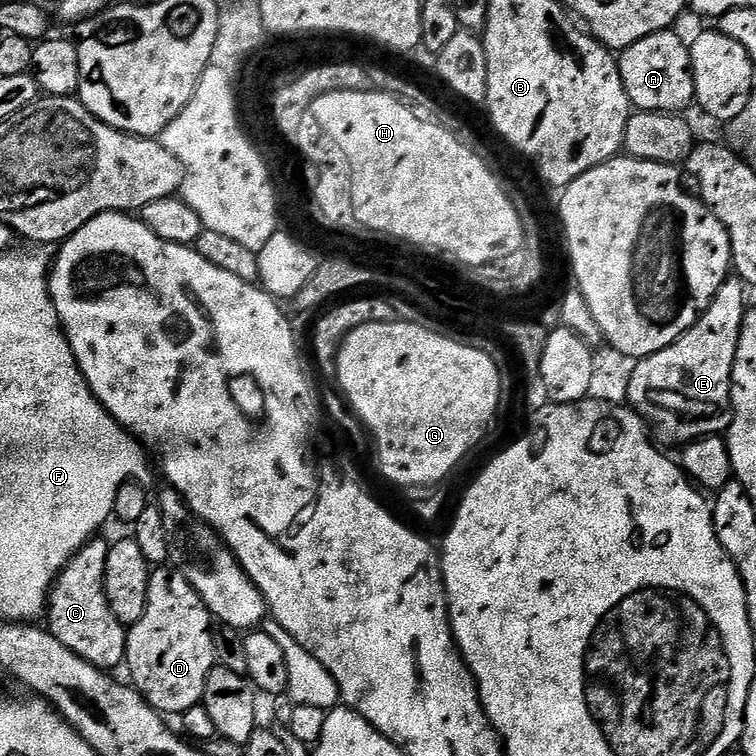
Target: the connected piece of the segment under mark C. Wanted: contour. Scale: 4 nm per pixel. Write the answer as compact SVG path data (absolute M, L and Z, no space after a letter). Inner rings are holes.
M93 538L88 545L61 570L56 583L50 589L46 605L46 627L62 646L66 646L78 658L90 662L95 668L116 670L125 663L128 654L128 633L125 625L114 618L104 589L106 558L109 541Z

